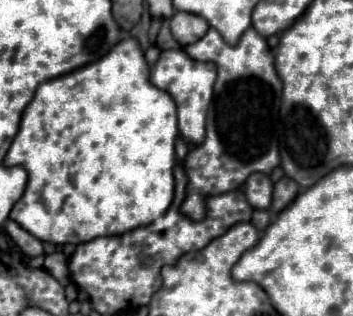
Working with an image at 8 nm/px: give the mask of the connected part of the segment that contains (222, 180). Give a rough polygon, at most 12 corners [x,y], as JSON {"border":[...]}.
{"border":[[254,27],[186,45],[218,69],[180,211],[280,165],[282,81]]}

